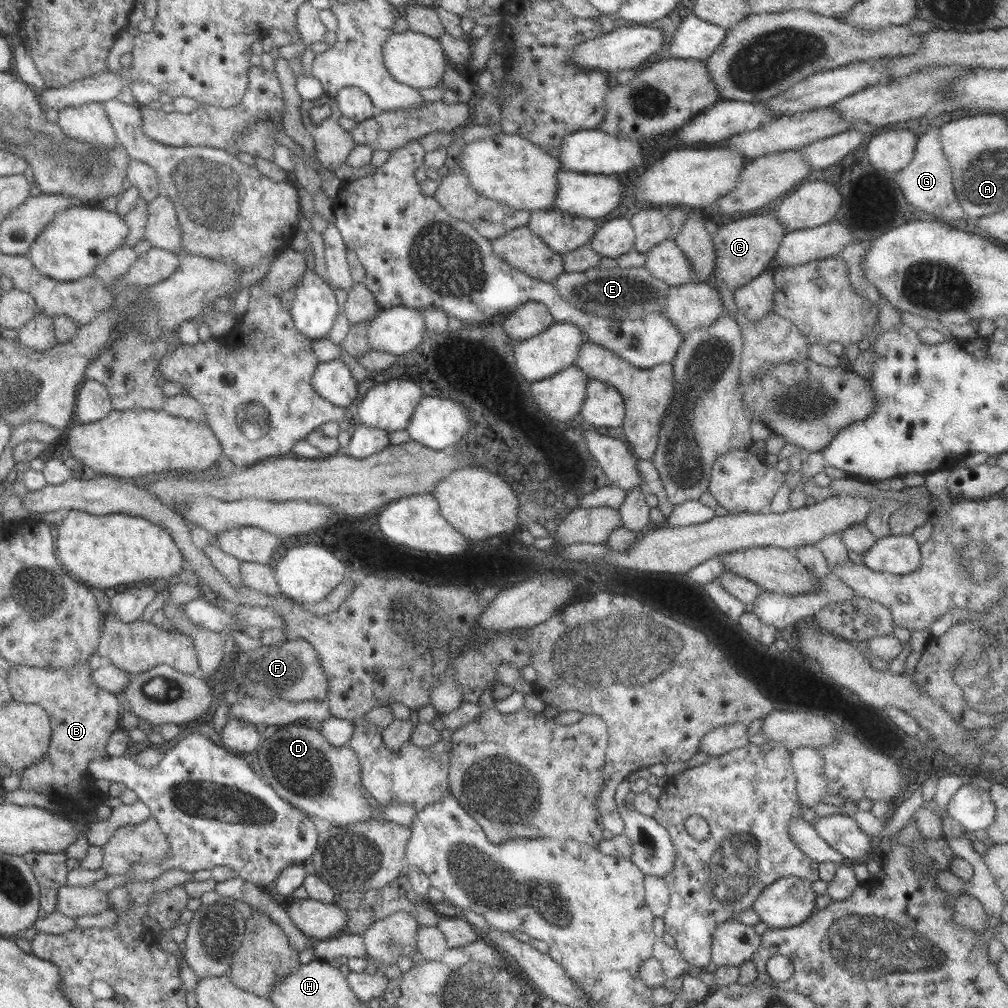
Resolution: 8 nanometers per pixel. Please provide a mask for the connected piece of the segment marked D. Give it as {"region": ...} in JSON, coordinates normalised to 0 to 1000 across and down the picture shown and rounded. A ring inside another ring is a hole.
{"region":[[[284,719],[275,722],[265,734],[259,736],[254,755],[261,767],[259,771],[271,782],[277,792],[309,812],[323,813],[328,818],[340,819],[357,816],[368,812],[369,801],[358,785],[357,762],[352,746],[344,740],[329,740],[322,735],[316,724],[303,720]]]}

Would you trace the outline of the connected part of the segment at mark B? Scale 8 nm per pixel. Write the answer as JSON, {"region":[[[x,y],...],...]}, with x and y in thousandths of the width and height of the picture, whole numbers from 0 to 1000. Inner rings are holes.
{"region":[[[86,657],[68,664],[13,660],[7,671],[12,694],[41,700],[49,711],[51,722],[47,747],[21,765],[19,783],[40,786],[63,800],[63,806],[67,809],[92,808],[92,802],[103,799],[101,794],[105,787],[92,781],[93,774],[85,762],[90,753],[105,749],[104,740],[110,728],[121,722],[119,691],[94,680],[90,667]],[[80,774],[85,776],[80,777]]]}

